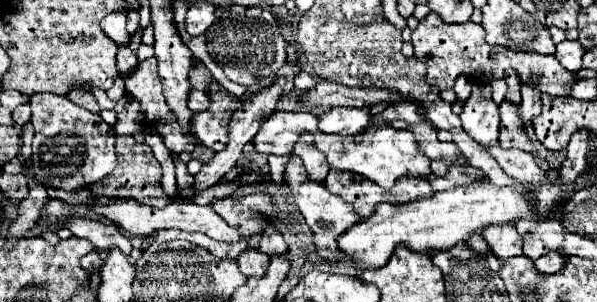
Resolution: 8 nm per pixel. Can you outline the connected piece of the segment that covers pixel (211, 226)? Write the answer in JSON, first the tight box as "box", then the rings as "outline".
{"box":[89,199,241,243],"outline":[[[115,199],[107,205],[99,205],[99,203],[93,203],[89,201],[89,209],[105,219],[109,219],[111,223],[119,225],[123,231],[131,233],[131,235],[149,235],[149,233],[155,233],[159,229],[183,229],[183,231],[199,231],[215,241],[225,241],[225,243],[233,243],[233,241],[239,241],[241,235],[237,233],[237,229],[233,229],[231,225],[227,225],[213,209],[209,207],[201,207],[201,205],[195,205],[195,203],[175,203],[171,201],[167,207],[163,209],[157,209],[157,207],[149,207],[149,205],[141,205],[133,199]]]}

